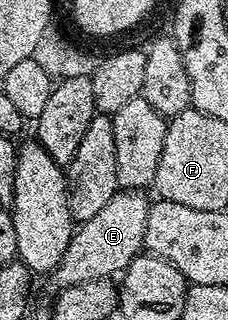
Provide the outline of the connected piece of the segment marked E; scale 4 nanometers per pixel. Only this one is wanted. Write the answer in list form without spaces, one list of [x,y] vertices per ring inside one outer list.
[[[118,189],[111,197],[111,201],[107,201],[107,205],[103,205],[103,209],[99,209],[99,213],[95,213],[95,217],[91,217],[91,221],[80,224],[74,230],[71,241],[67,245],[67,253],[63,253],[59,265],[51,272],[51,279],[57,282],[58,288],[79,285],[83,281],[92,279],[116,276],[116,271],[117,274],[124,272],[125,268],[129,266],[129,262],[137,255],[142,254],[147,229],[147,213],[151,202],[150,196],[147,197],[144,194],[146,192],[141,189]]]

